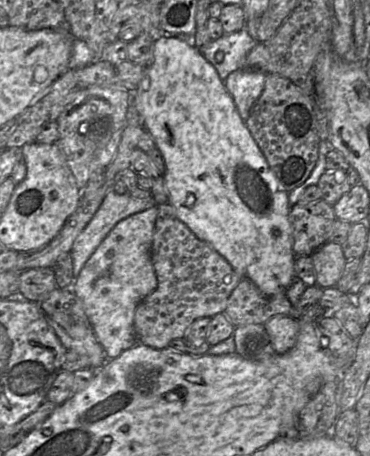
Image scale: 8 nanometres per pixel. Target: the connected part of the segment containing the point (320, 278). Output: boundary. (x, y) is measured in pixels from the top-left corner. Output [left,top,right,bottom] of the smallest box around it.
[312,242,347,288]

